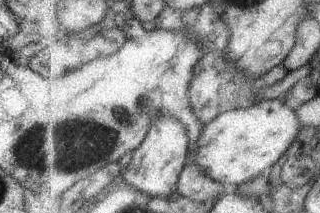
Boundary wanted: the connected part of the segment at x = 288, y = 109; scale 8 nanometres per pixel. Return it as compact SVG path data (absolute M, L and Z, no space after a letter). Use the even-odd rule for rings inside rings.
M286 96L265 100L263 103L250 108L239 108L223 112L214 122L205 126L196 158L198 166L214 180L221 181L227 187L236 188L245 182L258 178L260 175L271 175L275 164L291 149L299 137L304 123L297 110L290 106Z

